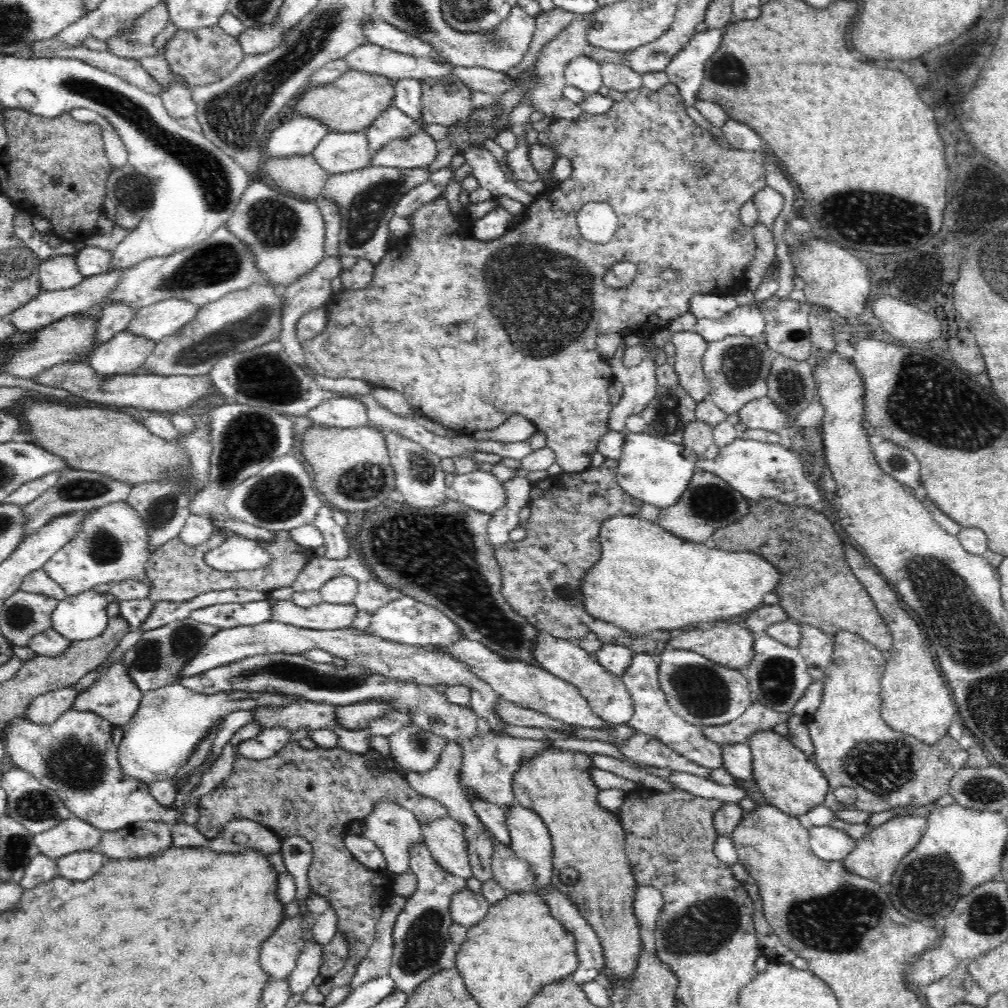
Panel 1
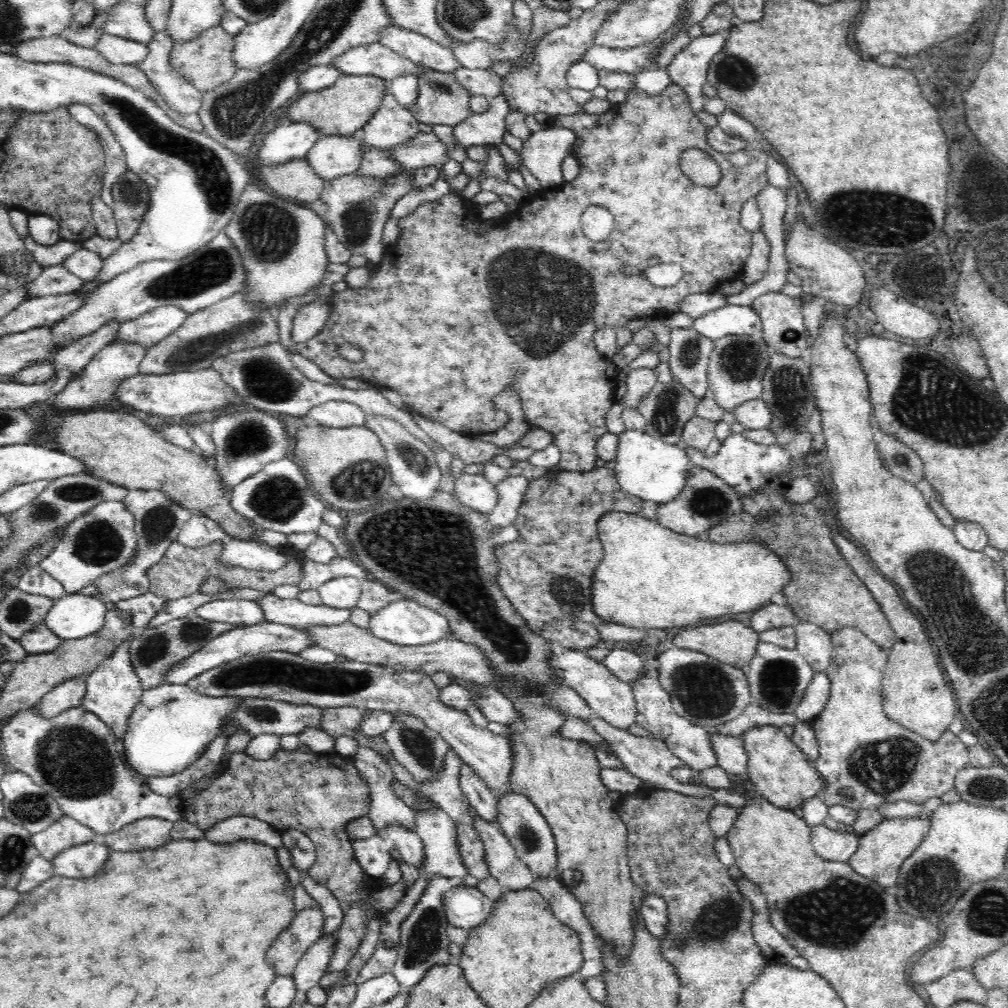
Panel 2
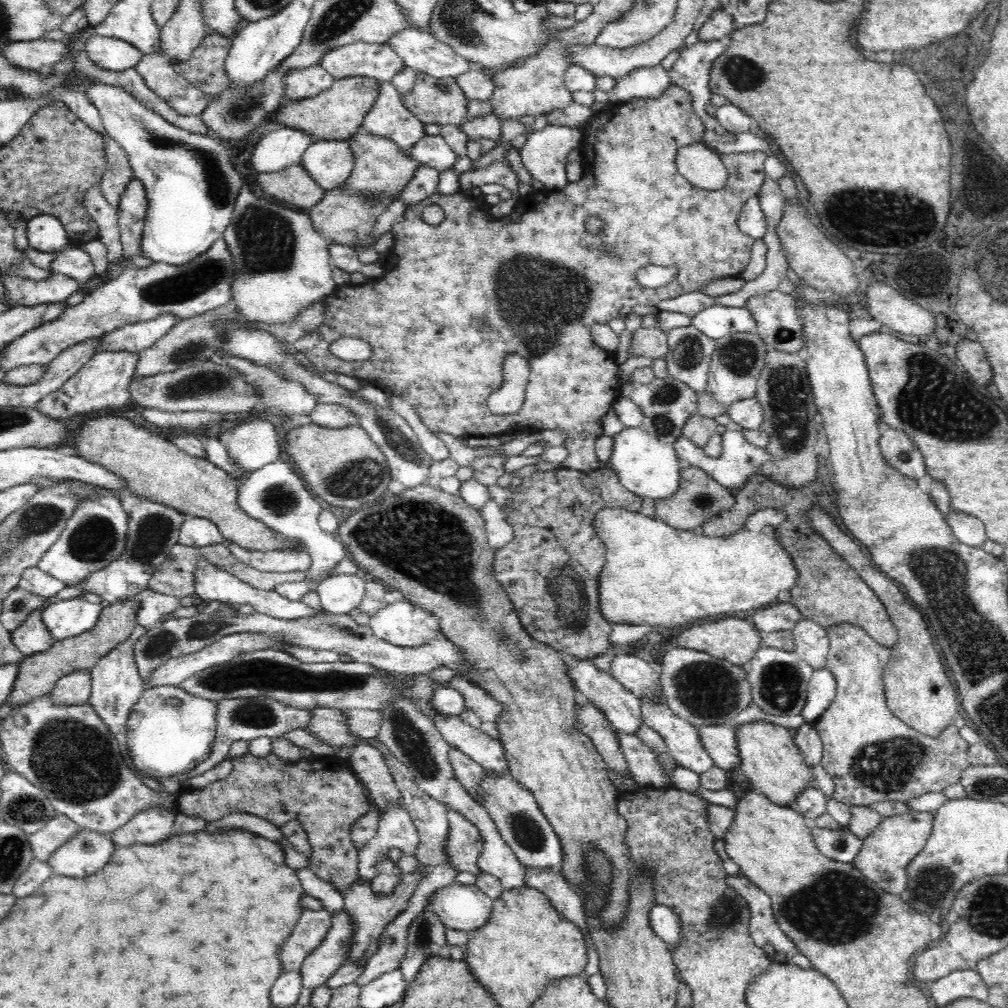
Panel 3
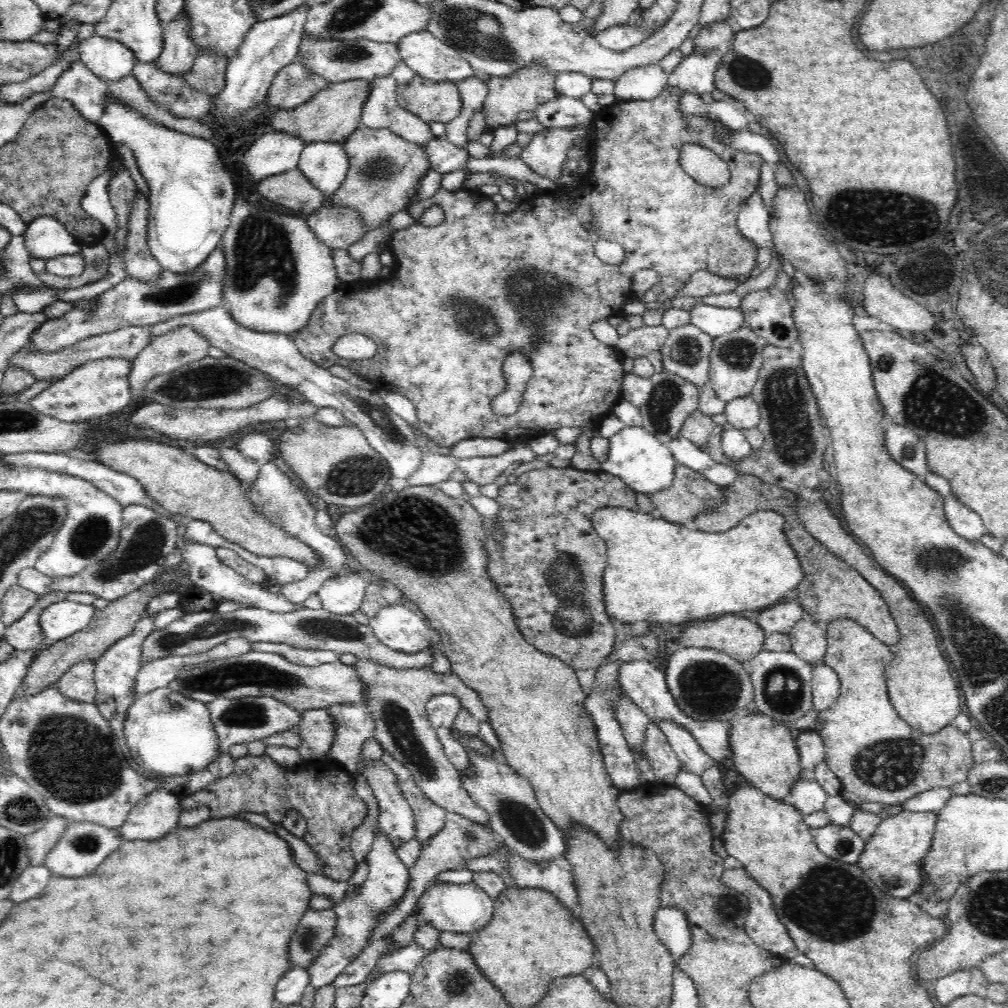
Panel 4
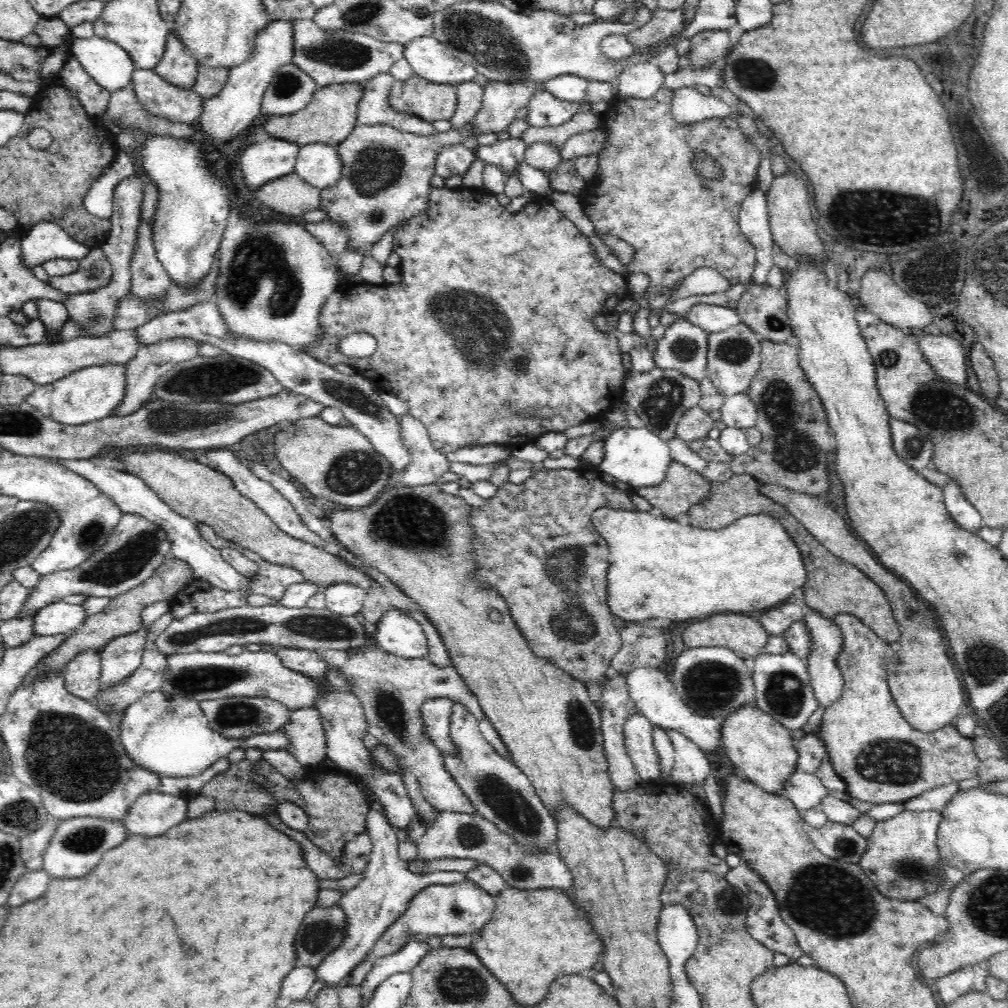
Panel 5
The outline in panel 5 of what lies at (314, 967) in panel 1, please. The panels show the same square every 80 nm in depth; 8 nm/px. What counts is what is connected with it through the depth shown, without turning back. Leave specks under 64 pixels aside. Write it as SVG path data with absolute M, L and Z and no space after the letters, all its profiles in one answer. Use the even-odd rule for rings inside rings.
M346 771L345 774L348 774L353 780L360 778L360 782L364 782L364 786L368 788L370 800L368 800L369 809L367 810L366 822L373 850L362 880L348 892L345 892L339 902L344 907L348 917L348 931L343 945L336 952L332 952L328 958L324 958L322 964L316 967L318 981L326 981L332 986L336 986L350 975L350 972L372 952L378 938L406 914L411 900L424 888L433 884L454 884L466 880L464 873L458 871L432 872L432 874L421 875L408 870L405 861L398 857L399 831L388 819L384 803L376 797L374 789L370 787L370 783L360 773Z

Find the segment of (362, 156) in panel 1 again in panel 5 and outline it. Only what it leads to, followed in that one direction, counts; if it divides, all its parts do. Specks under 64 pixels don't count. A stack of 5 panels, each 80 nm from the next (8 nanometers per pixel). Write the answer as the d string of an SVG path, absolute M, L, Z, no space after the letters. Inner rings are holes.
M319 143L300 147L294 173L306 184L321 191L336 186L341 174L337 148Z

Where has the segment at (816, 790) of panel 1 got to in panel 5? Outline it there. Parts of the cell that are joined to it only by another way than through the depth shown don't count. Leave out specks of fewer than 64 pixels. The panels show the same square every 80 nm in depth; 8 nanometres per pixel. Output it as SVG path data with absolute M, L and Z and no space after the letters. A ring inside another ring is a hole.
M754 703L740 706L730 713L720 727L721 744L728 758L735 767L741 768L746 774L746 778L758 785L765 791L772 793L782 793L783 784L787 778L797 770L798 754L797 749L793 746L792 736L787 728L780 724L772 715L764 712L761 707L755 706Z

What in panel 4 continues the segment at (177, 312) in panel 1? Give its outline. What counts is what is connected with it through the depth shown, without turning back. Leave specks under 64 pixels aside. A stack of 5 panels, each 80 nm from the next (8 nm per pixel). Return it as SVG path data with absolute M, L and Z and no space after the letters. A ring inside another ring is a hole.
M128 326L128 328L120 328L118 330L108 331L104 334L97 334L88 338L80 339L72 346L62 347L57 351L42 351L36 347L20 347L14 354L9 356L7 366L25 370L31 374L37 381L53 382L64 378L73 370L94 362L103 360L104 358L121 358L121 360L132 360L140 354L141 350L152 340L149 338L149 326Z

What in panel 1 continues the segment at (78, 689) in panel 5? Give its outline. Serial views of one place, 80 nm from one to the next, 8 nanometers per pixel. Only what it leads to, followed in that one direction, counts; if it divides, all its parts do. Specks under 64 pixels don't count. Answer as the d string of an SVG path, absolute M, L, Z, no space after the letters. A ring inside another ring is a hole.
M74 685L52 690L34 698L24 715L38 724L50 724L72 709L78 696L79 690Z

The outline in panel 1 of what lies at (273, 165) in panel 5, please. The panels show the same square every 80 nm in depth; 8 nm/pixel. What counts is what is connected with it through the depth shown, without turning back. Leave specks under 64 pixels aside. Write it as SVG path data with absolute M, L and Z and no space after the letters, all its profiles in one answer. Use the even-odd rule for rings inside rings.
M294 114L291 120L272 131L266 142L265 155L270 158L312 155L326 134L327 129L321 122Z

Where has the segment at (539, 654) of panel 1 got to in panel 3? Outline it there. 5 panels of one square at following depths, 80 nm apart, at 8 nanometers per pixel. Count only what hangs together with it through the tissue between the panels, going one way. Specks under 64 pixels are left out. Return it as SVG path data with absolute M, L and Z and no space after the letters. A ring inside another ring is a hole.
M572 660L571 665L568 665L571 678L579 691L579 695L586 696L592 703L596 703L598 707L606 713L608 721L624 734L638 734L640 726L642 726L642 705L641 700L636 698L634 693L630 693L620 682L616 681L612 675L606 674L598 670L592 662L582 660Z

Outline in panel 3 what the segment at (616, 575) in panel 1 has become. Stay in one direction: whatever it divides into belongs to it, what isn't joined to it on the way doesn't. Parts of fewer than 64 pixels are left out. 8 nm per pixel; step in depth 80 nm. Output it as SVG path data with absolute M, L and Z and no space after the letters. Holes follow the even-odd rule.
M620 507L599 510L593 518L597 535L606 545L606 564L600 572L600 607L610 623L667 627L706 616L730 616L776 603L780 592L794 588L800 571L792 555L780 544L776 530L786 513L774 508L753 512L740 530L717 537L678 529L664 521Z

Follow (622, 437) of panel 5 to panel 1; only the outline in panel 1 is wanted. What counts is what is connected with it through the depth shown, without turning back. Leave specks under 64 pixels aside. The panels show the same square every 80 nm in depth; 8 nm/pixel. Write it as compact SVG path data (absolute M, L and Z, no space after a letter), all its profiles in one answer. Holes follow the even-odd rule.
M625 428L621 433L624 444L617 460L618 484L634 498L659 509L675 503L686 490L691 476L696 471L698 455L682 443L668 442L646 432L634 433Z

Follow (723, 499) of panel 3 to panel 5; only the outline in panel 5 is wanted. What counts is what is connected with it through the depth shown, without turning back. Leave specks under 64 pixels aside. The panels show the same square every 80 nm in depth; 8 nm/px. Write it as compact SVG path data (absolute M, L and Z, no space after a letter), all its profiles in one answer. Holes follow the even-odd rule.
M672 461L664 480L656 486L631 487L633 493L646 498L666 518L678 518L701 499L708 497L711 482L696 470L691 470L678 461Z

